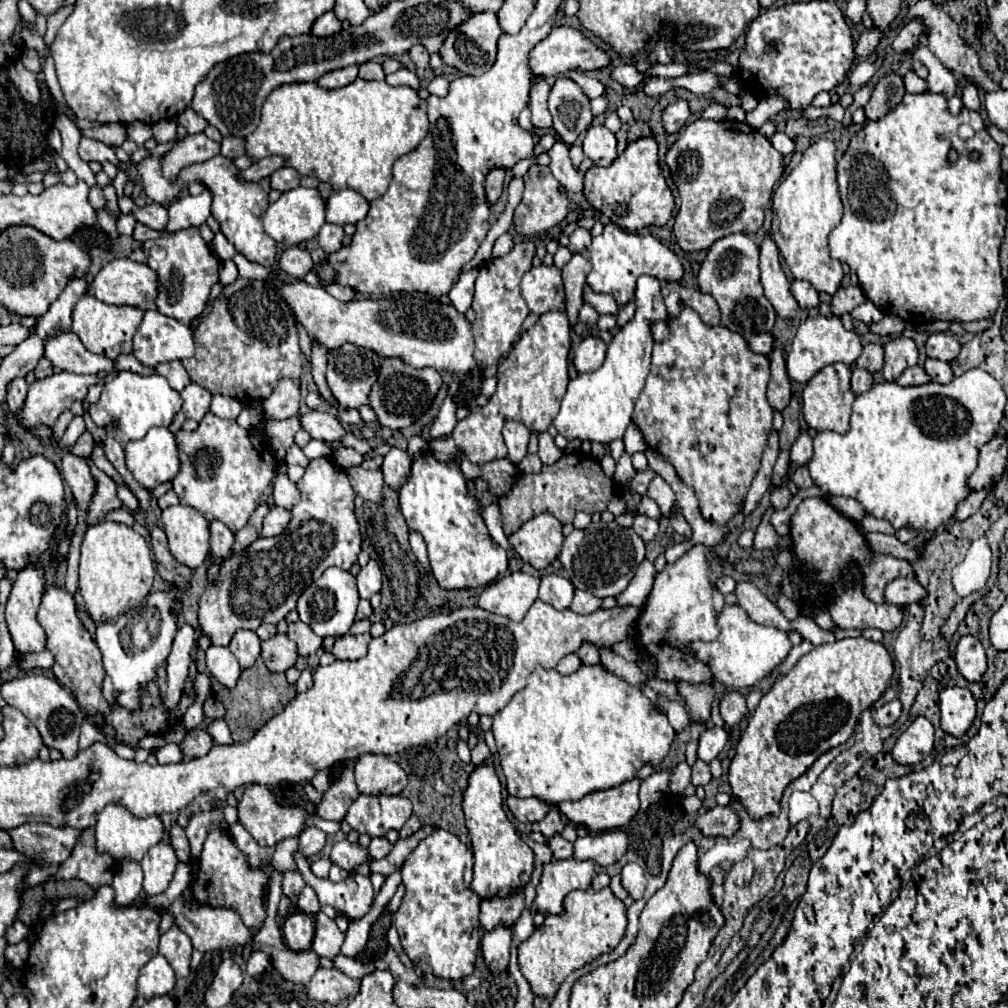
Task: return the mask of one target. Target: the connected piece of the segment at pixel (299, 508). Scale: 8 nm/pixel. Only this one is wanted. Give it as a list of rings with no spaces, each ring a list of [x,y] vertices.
[[[328,458],[310,460],[304,478],[298,482],[298,490],[302,500],[292,508],[292,520],[280,536],[274,538],[258,538],[254,540],[244,552],[232,554],[220,566],[218,582],[210,584],[200,598],[198,622],[200,630],[210,636],[214,646],[228,646],[230,638],[236,630],[256,630],[262,622],[276,624],[282,620],[290,610],[296,608],[300,594],[322,576],[322,572],[330,566],[338,566],[342,570],[350,570],[360,554],[360,532],[358,532],[358,518],[354,512],[354,490],[350,486],[348,474],[342,466]]]

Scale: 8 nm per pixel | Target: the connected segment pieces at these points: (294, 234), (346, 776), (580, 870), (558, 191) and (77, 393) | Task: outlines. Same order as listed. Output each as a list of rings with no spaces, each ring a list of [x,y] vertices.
[[[292,188],[290,192],[284,192],[278,202],[272,202],[268,210],[264,212],[264,230],[276,240],[286,246],[294,246],[300,242],[306,242],[314,238],[320,230],[320,226],[326,222],[324,220],[324,200],[318,192],[318,188]]]
[[[354,760],[344,768],[340,780],[324,792],[322,802],[316,808],[316,814],[324,820],[342,820],[350,808],[350,804],[360,796],[356,780],[354,780]]]
[[[552,860],[544,864],[538,884],[534,910],[542,914],[560,914],[562,900],[572,890],[586,890],[594,878],[594,862],[584,860]]]
[[[530,166],[530,170],[524,174],[524,196],[518,208],[514,210],[514,228],[520,236],[532,238],[540,232],[550,230],[552,226],[558,226],[566,214],[568,214],[568,198],[562,194],[562,188],[558,180],[554,180],[548,166]]]
[[[60,372],[60,374],[52,374],[50,378],[36,380],[28,388],[28,398],[26,398],[22,410],[18,412],[18,422],[26,428],[34,428],[34,426],[40,426],[40,424],[52,426],[54,420],[67,407],[71,407],[73,402],[86,398],[86,392],[92,384],[100,384],[100,382],[102,382],[102,378],[96,376],[96,374],[72,374],[72,372]]]

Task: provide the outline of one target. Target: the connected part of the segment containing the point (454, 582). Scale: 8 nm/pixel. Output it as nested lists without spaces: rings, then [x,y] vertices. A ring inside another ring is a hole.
[[[430,452],[420,454],[412,462],[412,474],[398,494],[408,528],[418,530],[426,540],[430,568],[442,588],[486,586],[508,570],[508,554],[488,534],[480,518],[478,500],[468,492],[456,462],[440,464]]]

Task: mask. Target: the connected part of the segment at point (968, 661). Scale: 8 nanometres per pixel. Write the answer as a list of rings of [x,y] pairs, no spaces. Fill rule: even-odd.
[[[962,636],[956,646],[956,666],[968,682],[980,682],[986,674],[986,652],[978,638]]]

